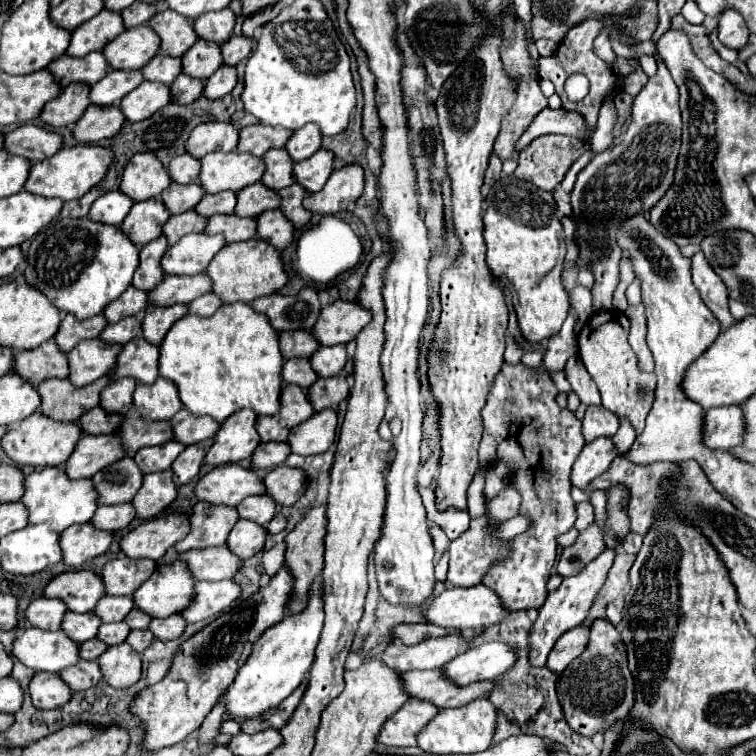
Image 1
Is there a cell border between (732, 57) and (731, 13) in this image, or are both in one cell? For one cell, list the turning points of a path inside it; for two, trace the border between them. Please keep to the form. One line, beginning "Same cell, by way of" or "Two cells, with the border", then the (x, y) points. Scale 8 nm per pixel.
Two cells, with the border (718, 29), (719, 40), (721, 40), (721, 42), (730, 49), (738, 51)

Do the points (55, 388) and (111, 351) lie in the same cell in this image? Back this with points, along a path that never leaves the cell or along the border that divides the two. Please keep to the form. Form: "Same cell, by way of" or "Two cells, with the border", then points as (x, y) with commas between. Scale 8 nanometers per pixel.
Two cells, with the border (68, 378), (75, 386), (81, 387), (87, 386), (87, 384), (95, 383), (97, 380), (99, 380), (99, 378), (103, 378), (103, 376), (108, 375)

